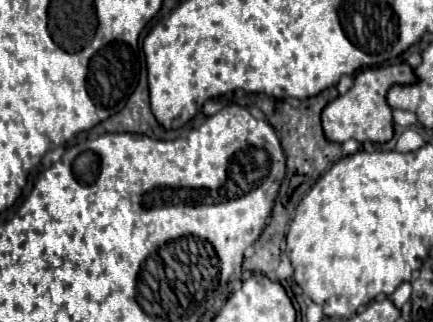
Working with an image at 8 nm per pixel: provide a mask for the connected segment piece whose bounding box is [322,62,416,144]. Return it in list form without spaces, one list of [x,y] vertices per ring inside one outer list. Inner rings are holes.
[[[394,64],[394,66],[380,66],[380,68],[366,68],[354,78],[354,86],[330,102],[322,112],[322,126],[332,142],[346,142],[350,138],[358,140],[360,144],[370,140],[376,144],[384,144],[394,136],[394,122],[392,122],[392,108],[386,102],[386,94],[392,86],[400,84],[414,84],[416,74],[414,68],[408,64]]]

